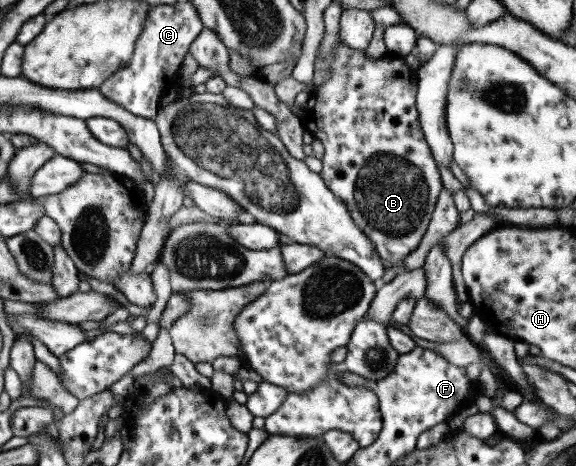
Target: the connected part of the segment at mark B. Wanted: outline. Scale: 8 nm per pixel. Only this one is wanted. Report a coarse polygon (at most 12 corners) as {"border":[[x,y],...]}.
{"border":[[342,40],[302,128],[378,255],[420,243],[443,187],[415,71]]}

